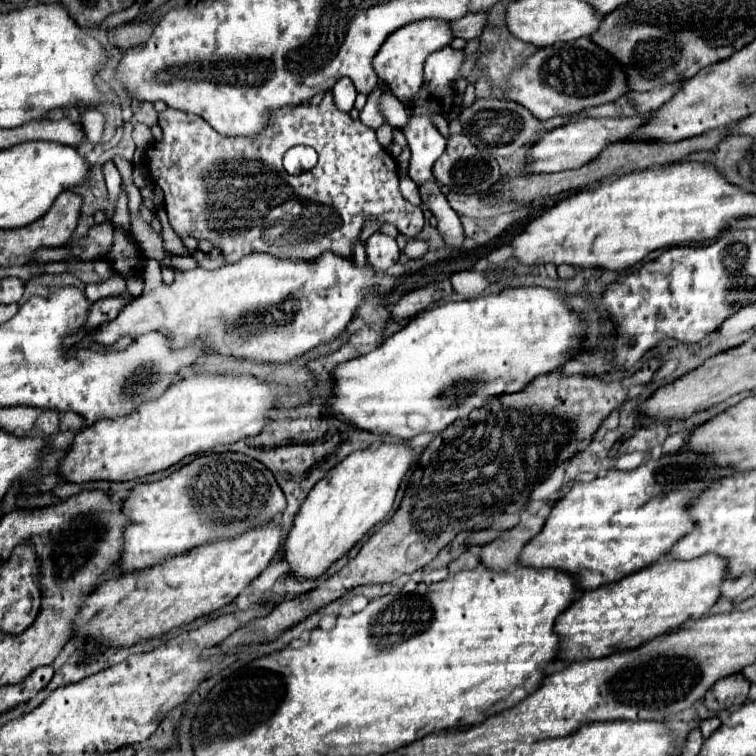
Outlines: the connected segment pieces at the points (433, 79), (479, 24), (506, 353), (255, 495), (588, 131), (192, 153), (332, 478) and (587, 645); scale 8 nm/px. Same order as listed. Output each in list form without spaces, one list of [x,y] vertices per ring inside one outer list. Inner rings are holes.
[[[442,48],[438,52],[432,52],[424,64],[424,86],[422,90],[416,94],[416,98],[410,102],[410,106],[406,106],[408,114],[410,114],[410,122],[404,130],[404,136],[408,140],[408,146],[412,150],[412,158],[410,158],[410,168],[408,168],[408,176],[418,184],[426,184],[426,182],[436,182],[434,174],[432,174],[432,164],[436,162],[436,158],[444,152],[446,148],[446,140],[444,136],[438,132],[438,128],[432,124],[430,114],[448,114],[452,110],[454,104],[454,82],[460,78],[460,66],[464,62],[464,52],[462,50],[454,50],[454,48]]]
[[[476,12],[476,14],[466,14],[464,18],[450,22],[450,30],[456,38],[472,40],[472,38],[478,38],[482,34],[484,24],[486,24],[486,14]]]
[[[510,288],[478,300],[448,302],[418,314],[372,352],[338,364],[332,370],[334,390],[326,406],[340,422],[374,434],[412,438],[422,432],[442,432],[454,420],[466,418],[472,408],[480,408],[480,396],[510,394],[522,390],[536,376],[558,370],[572,358],[570,348],[580,342],[582,332],[582,320],[566,308],[566,296],[558,290]]]
[[[222,452],[222,454],[204,454],[184,464],[180,470],[174,470],[170,476],[150,484],[136,484],[128,498],[122,502],[122,510],[126,510],[126,518],[130,518],[130,526],[126,526],[124,548],[122,548],[122,572],[134,572],[142,568],[156,566],[166,558],[174,558],[178,554],[186,554],[206,542],[214,542],[218,538],[236,538],[238,534],[270,524],[278,514],[286,510],[286,498],[274,478],[274,474],[258,460],[240,454],[240,452]]]
[[[644,116],[634,118],[578,118],[568,122],[566,126],[554,128],[546,134],[542,134],[534,146],[526,154],[526,172],[538,174],[538,172],[562,172],[572,170],[588,164],[594,160],[608,144],[626,140],[634,130],[638,130],[644,124]]]
[[[330,92],[318,106],[298,104],[274,110],[274,118],[258,138],[226,138],[204,118],[174,108],[164,110],[158,124],[164,136],[148,147],[145,159],[150,180],[164,192],[168,220],[178,236],[210,240],[226,264],[234,264],[252,252],[266,252],[276,258],[318,258],[318,254],[330,250],[342,254],[342,258],[354,258],[354,244],[370,216],[382,224],[394,224],[406,238],[416,238],[424,228],[422,210],[400,194],[396,160],[378,144],[372,128],[334,106]],[[296,144],[312,146],[318,152],[318,162],[308,172],[290,176],[282,166],[282,156]]]
[[[380,444],[376,450],[358,450],[344,458],[330,474],[316,482],[302,510],[298,510],[284,542],[284,562],[296,580],[320,578],[360,538],[384,520],[394,504],[398,484],[416,462],[414,450],[404,444]]]
[[[704,554],[694,560],[670,560],[660,558],[658,562],[650,564],[648,568],[642,568],[618,582],[604,584],[596,590],[586,590],[578,600],[574,600],[574,606],[558,618],[558,638],[562,638],[562,654],[558,660],[562,662],[584,662],[590,658],[606,658],[610,654],[630,650],[634,646],[646,644],[650,638],[656,638],[658,634],[666,634],[672,628],[682,626],[682,622],[702,618],[720,598],[720,584],[726,576],[726,560],[716,554]]]

